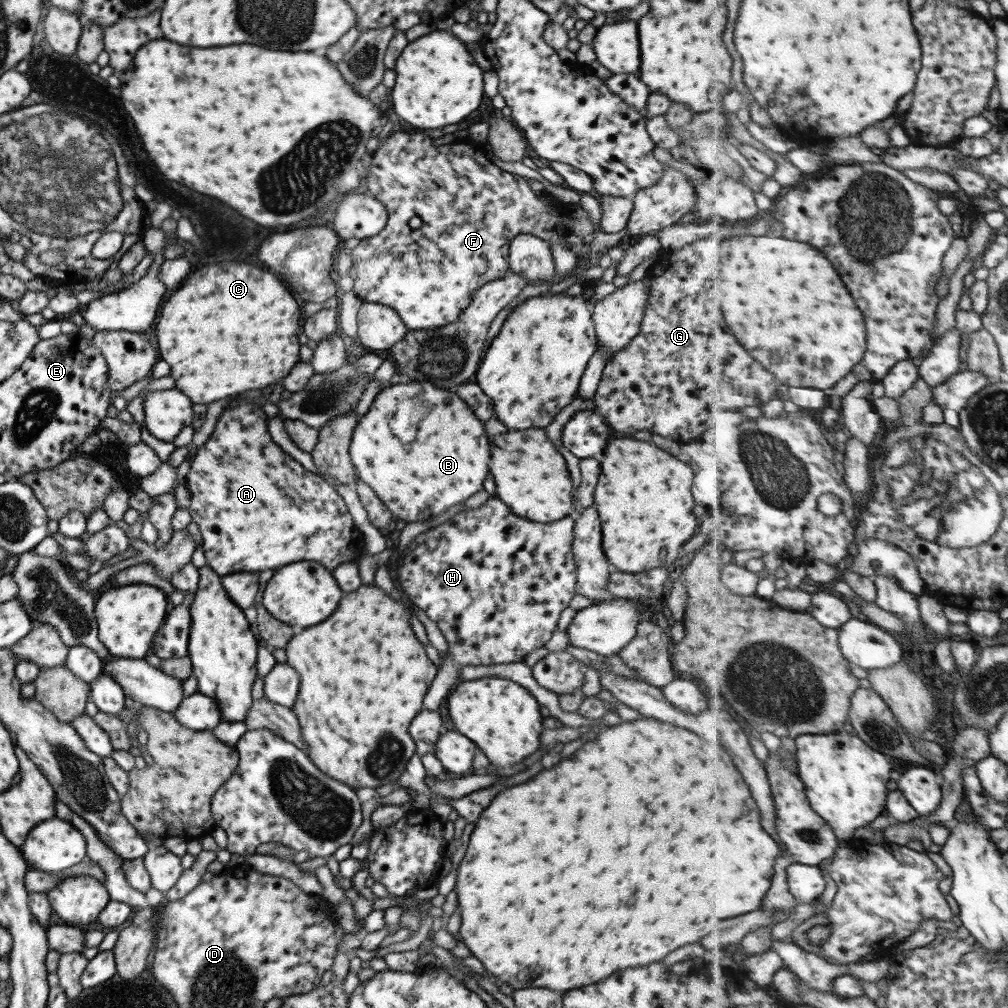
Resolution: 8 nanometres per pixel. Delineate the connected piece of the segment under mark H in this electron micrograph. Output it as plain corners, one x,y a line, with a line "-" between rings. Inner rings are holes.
491,496
477,508
464,508
448,520
418,535
413,534
403,555
392,558
389,566
395,567
400,591
435,623
448,644
447,657
441,659
441,668
437,669
435,680
423,698
425,710
437,710
455,684
460,667
522,662
526,654
544,646
551,638
559,613
575,593
575,563
571,550
573,525
571,516
545,524
515,516
506,504

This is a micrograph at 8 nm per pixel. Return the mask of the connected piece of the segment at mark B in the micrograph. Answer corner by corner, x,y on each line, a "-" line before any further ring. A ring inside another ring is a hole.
409,382
393,384
378,392
354,426
348,455
356,478
369,485
392,516
408,523
438,515
481,490
487,474
489,440
485,438
483,424
453,392
439,390
429,382

